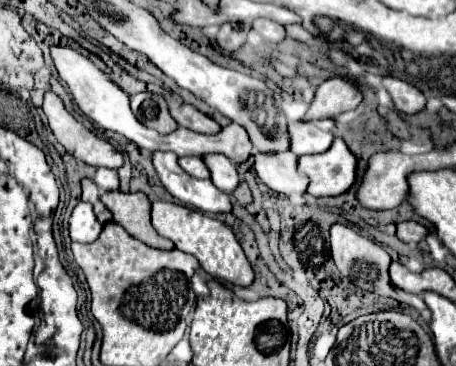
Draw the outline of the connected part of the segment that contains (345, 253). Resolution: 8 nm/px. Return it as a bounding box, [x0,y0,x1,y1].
[330,223,426,311]

